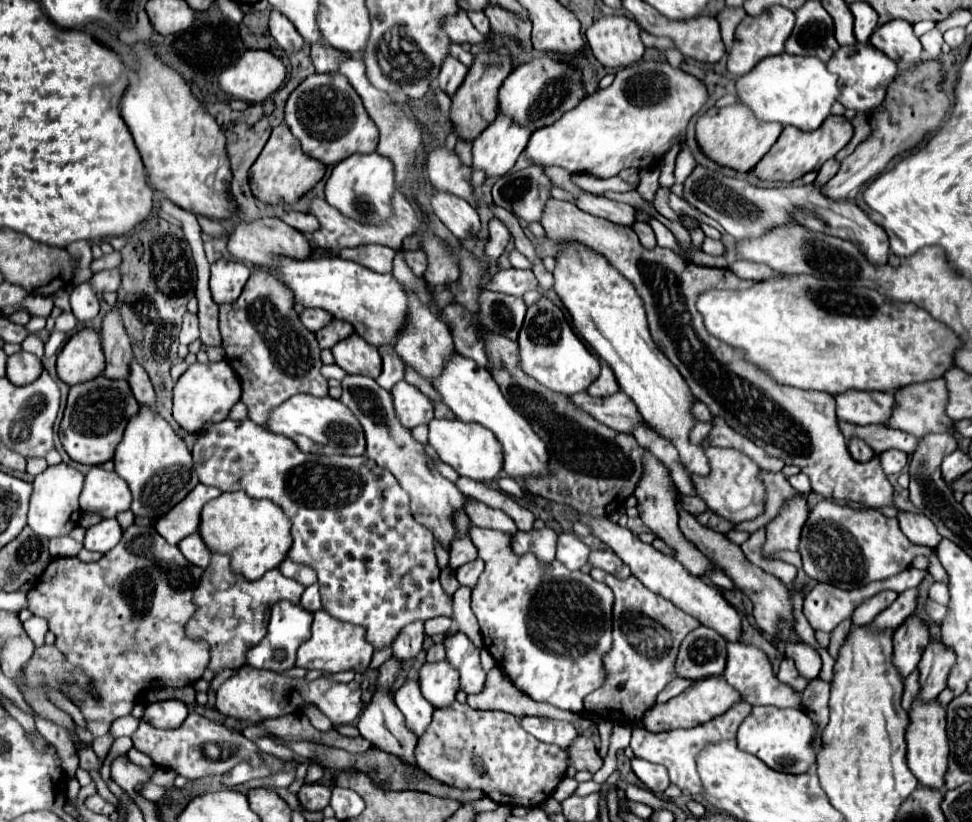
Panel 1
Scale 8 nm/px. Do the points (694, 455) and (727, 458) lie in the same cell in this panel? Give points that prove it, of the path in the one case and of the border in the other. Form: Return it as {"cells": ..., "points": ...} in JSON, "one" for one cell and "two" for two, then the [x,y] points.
{"cells":"two","points":[[691,476],[697,475],[698,477],[707,477],[708,475],[710,475],[711,467],[709,459],[707,458],[705,452],[705,446]]}

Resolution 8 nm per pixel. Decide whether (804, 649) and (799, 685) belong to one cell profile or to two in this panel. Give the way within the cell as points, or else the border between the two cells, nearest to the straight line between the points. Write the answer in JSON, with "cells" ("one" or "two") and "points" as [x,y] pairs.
{"cells":"two","points":[[784,657],[793,659],[794,663],[796,664],[796,667],[798,668],[799,674],[803,675],[804,677],[806,677],[806,679],[809,680]]}

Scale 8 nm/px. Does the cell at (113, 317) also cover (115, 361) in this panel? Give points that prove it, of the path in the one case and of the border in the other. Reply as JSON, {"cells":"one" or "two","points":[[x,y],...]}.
{"cells":"one","points":[[122,339]]}

